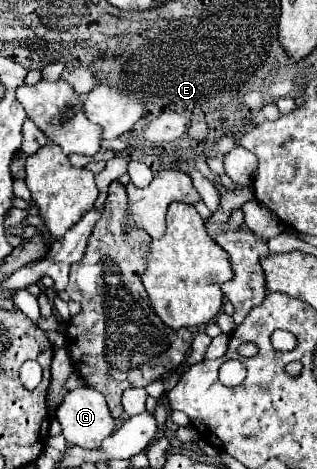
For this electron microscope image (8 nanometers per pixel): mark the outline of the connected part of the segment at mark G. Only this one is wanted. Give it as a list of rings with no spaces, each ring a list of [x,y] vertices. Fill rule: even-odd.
[[[91,387],[69,391],[57,407],[55,417],[63,427],[67,443],[83,449],[97,449],[115,429],[105,397]]]

